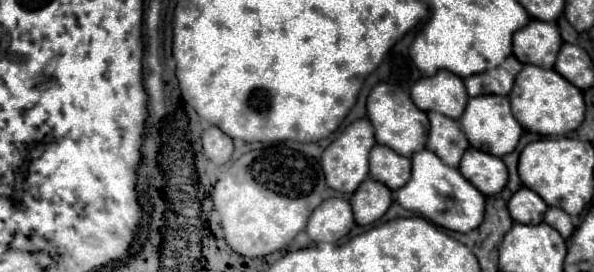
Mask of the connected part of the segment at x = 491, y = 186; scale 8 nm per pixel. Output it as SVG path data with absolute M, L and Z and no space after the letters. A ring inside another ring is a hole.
M468 148L464 152L458 170L484 196L498 194L508 182L506 164L500 158L496 158L492 154L486 154L486 152L480 152L476 148Z

